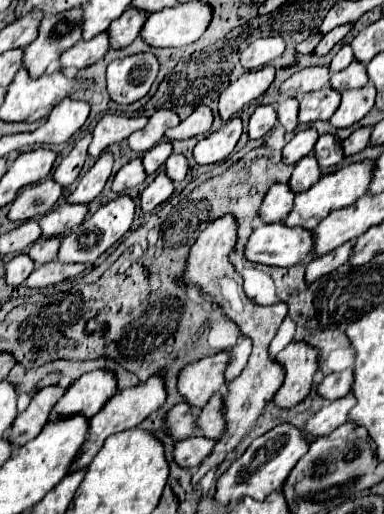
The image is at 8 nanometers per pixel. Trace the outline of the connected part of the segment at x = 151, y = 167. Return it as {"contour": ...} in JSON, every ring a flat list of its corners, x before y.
{"contour":[[161,141,157,143,153,149,149,149,143,157,143,165,145,165,145,171,147,173,155,173,165,161,167,157,173,153,173,145,169,141]]}

